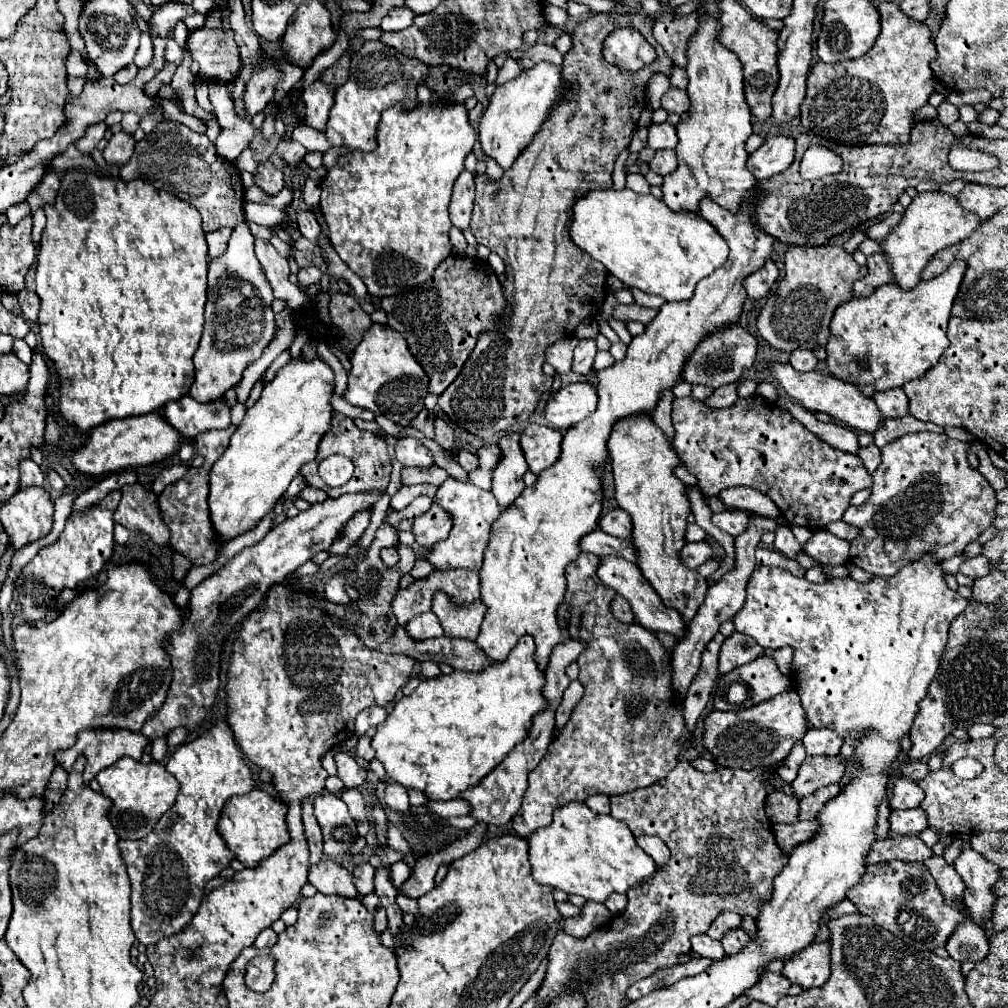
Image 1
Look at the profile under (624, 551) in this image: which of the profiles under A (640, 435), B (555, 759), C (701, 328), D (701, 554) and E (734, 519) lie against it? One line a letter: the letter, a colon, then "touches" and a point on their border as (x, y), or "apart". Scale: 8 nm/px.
A: touches (634, 550)
B: touches (591, 553)
C: touches (583, 536)
D: apart
E: apart

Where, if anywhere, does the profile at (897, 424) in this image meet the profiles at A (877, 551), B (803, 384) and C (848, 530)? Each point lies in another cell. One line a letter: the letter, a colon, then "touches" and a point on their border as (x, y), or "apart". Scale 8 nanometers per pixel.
A: touches (911, 432)
B: touches (881, 426)
C: apart

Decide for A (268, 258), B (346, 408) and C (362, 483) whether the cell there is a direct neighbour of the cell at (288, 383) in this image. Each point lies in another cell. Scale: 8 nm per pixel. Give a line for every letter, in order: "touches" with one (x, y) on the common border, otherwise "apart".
A: apart
B: touches (331, 404)
C: touches (318, 444)

